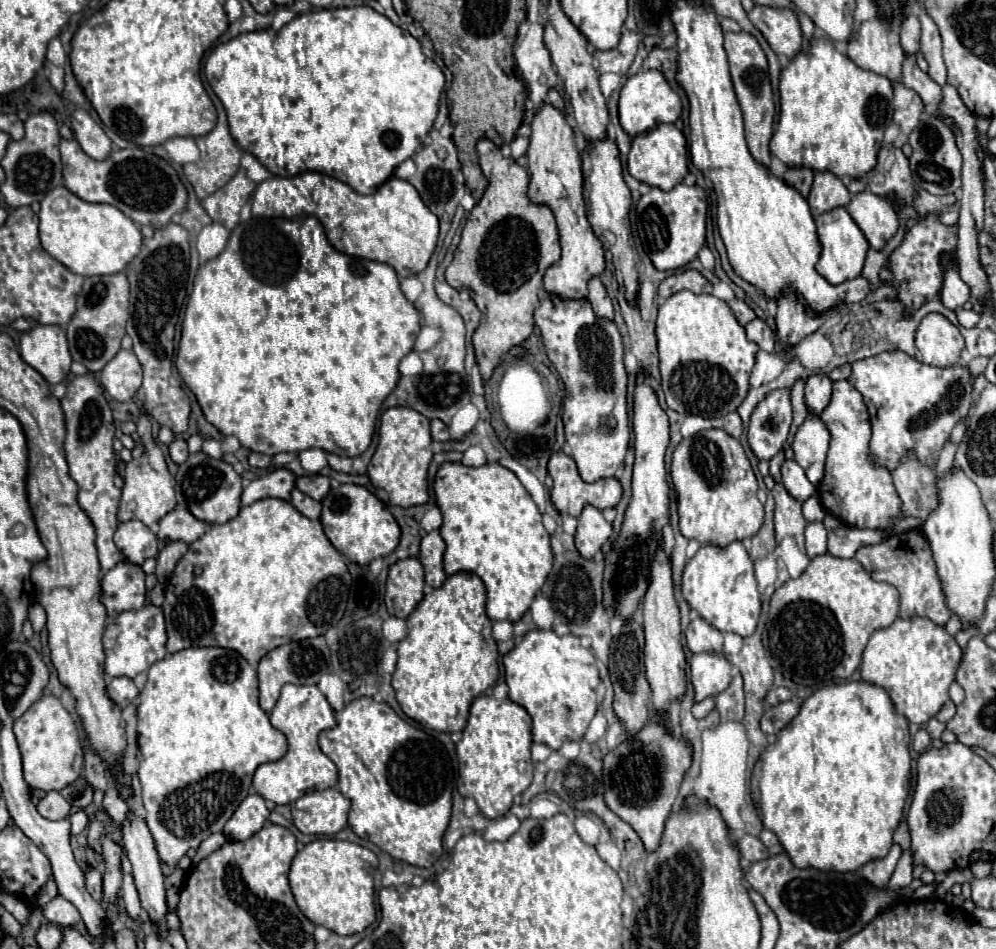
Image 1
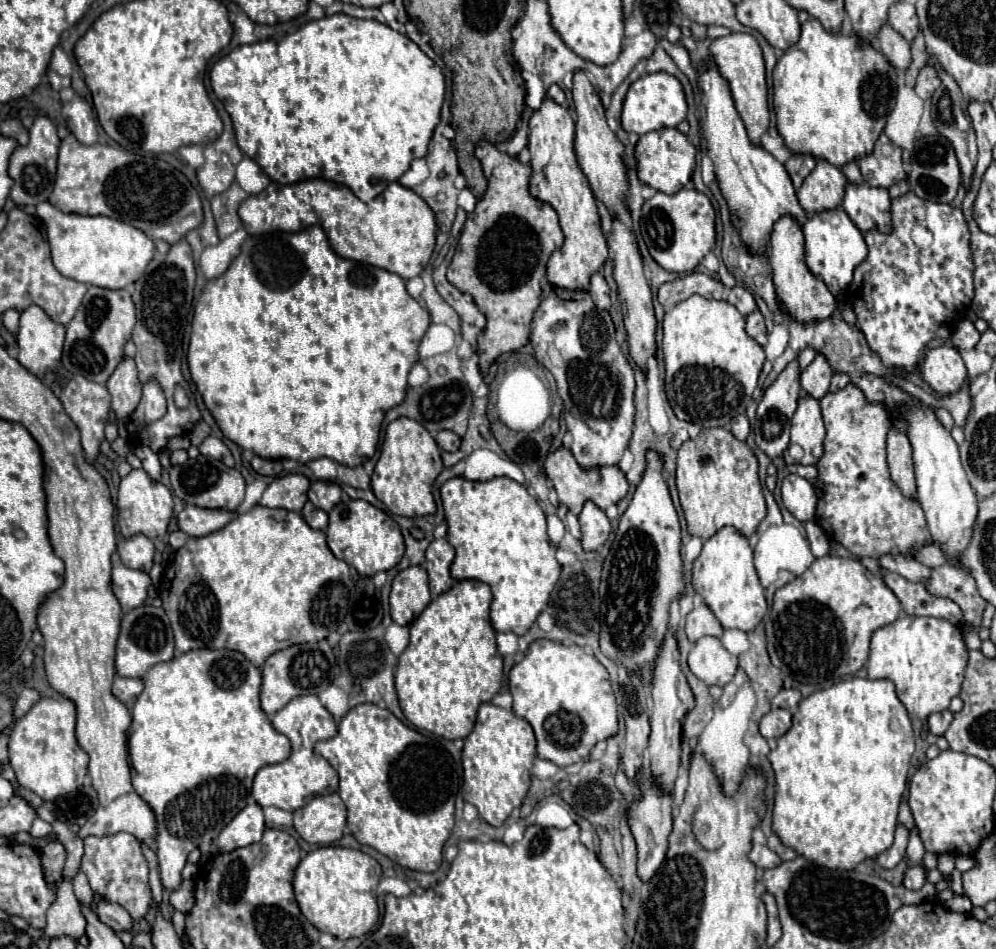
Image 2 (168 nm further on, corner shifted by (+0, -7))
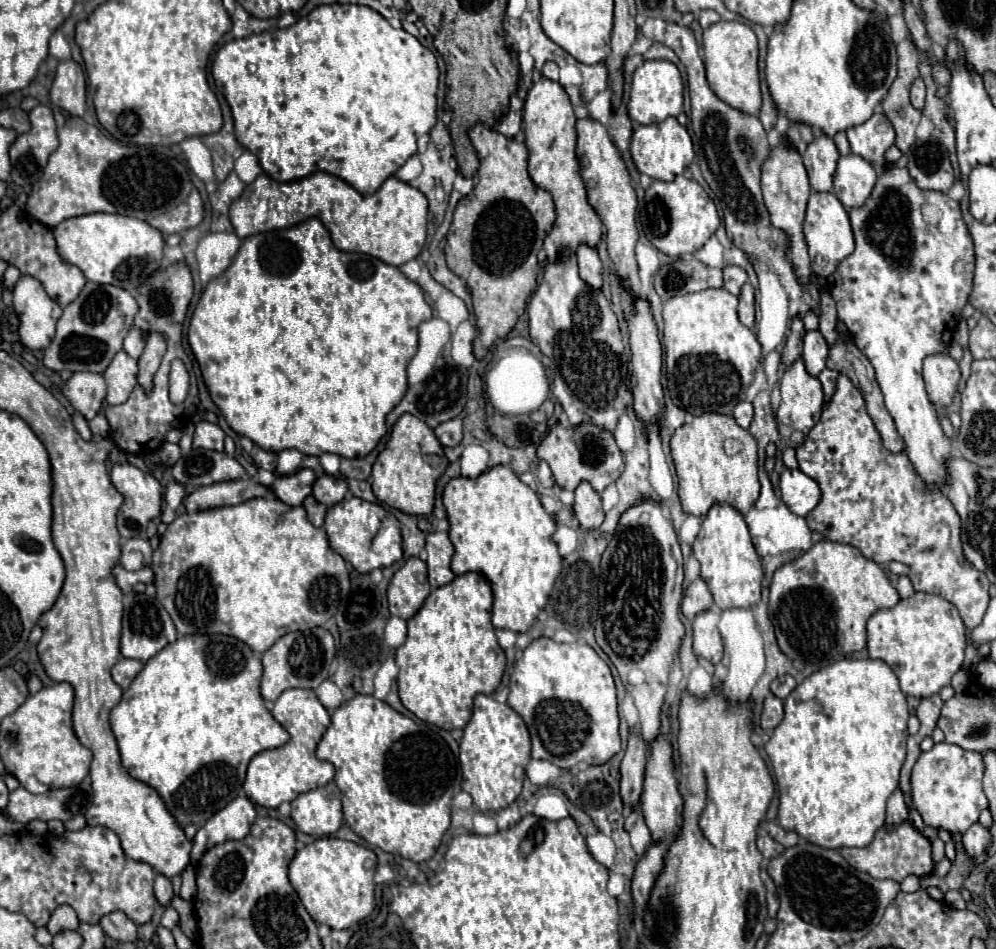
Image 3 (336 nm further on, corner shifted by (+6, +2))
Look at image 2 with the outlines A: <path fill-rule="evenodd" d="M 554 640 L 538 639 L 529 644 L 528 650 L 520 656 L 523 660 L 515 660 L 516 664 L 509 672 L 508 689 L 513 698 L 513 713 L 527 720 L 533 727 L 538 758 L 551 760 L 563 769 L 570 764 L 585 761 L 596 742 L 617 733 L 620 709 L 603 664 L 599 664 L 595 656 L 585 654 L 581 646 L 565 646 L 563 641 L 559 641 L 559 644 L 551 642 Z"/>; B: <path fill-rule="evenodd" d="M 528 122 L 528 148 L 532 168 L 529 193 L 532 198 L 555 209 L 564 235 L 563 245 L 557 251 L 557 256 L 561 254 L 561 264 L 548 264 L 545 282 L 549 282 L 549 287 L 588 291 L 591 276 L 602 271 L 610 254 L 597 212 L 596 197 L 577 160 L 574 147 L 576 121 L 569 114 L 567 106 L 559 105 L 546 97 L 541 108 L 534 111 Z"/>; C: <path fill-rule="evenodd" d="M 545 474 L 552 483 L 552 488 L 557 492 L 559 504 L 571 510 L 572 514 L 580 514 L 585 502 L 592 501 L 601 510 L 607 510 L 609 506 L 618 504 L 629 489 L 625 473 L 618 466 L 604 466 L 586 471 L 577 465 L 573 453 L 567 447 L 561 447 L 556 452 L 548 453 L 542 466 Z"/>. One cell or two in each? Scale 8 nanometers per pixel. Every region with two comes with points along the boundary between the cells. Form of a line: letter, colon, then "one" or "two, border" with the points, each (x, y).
A: one
B: one
C: one

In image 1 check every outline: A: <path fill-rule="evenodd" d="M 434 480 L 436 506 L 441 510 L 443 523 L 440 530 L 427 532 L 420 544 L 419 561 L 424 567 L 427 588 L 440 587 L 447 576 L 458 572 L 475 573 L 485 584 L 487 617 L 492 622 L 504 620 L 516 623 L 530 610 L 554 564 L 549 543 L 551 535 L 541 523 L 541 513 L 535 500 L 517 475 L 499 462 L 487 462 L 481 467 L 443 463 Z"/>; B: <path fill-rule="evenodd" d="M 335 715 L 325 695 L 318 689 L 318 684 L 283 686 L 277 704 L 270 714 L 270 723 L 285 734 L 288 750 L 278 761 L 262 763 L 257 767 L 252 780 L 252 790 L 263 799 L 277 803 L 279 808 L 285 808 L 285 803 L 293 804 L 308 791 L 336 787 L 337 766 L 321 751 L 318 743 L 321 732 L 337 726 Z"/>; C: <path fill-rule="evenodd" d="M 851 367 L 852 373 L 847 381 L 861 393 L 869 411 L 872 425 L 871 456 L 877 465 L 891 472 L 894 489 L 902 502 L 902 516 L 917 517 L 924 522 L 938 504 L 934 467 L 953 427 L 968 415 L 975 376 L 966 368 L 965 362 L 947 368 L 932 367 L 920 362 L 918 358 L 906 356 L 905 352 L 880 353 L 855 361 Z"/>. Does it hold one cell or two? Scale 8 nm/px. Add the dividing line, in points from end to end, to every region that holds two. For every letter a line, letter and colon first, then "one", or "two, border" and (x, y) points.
A: two, border (440, 530), (439, 534), (445, 544), (442, 557), (443, 569), (448, 575)
B: one
C: two, border (933, 469), (909, 449), (897, 461), (891, 472)

